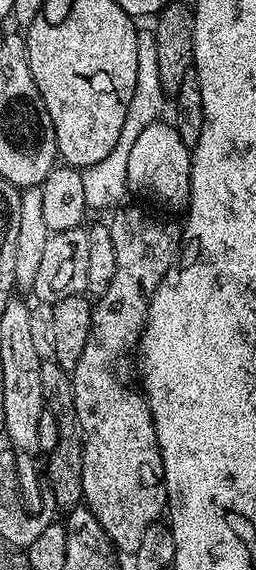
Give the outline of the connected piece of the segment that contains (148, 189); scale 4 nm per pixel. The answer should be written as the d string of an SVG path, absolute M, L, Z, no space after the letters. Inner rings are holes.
M157 120L150 128L143 130L134 140L134 149L130 152L130 161L126 168L128 189L137 194L145 203L157 202L160 206L169 206L176 210L187 207L190 200L190 172L192 171L192 152L178 136L171 121Z

